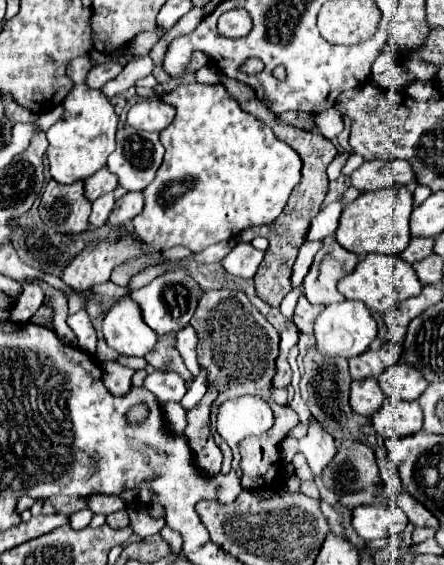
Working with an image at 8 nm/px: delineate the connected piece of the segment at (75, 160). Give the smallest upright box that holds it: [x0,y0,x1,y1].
[46,54,118,184]

